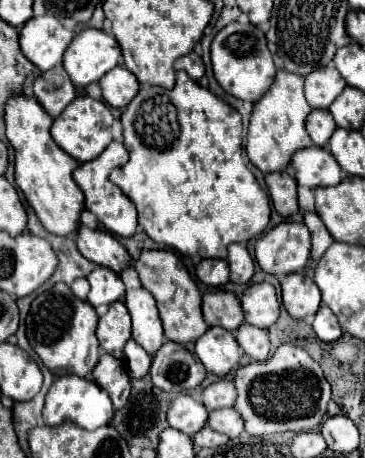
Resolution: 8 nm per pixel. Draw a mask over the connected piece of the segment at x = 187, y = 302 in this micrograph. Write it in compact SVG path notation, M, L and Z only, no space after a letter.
M143 250L139 260L135 262L135 268L139 272L139 280L145 290L149 290L155 300L157 308L163 320L165 336L173 342L179 342L181 346L191 346L203 332L209 328L201 314L201 294L193 278L189 276L185 264L177 258L171 250Z

